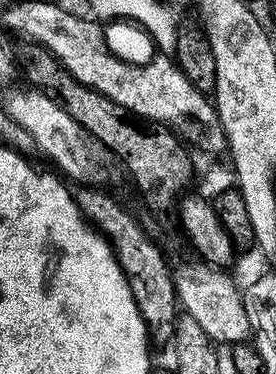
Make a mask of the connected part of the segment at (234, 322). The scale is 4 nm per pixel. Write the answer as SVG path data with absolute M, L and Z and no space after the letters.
M192 260L175 265L172 270L173 285L182 310L206 331L214 344L244 344L252 336L252 330L240 288L236 287L226 270Z

